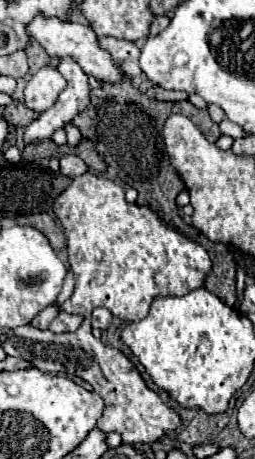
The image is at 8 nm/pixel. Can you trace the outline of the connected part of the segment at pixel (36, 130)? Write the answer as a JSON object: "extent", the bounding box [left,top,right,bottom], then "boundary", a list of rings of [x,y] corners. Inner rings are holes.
{"extent":[24,59,90,143],"boundary":[[[62,59],[58,65],[60,75],[66,79],[66,89],[58,95],[58,101],[36,121],[32,121],[24,133],[26,143],[44,141],[50,139],[50,135],[56,129],[62,129],[64,123],[72,121],[74,115],[84,111],[90,103],[90,87],[88,87],[88,75],[80,69],[80,65],[74,59]]]}

